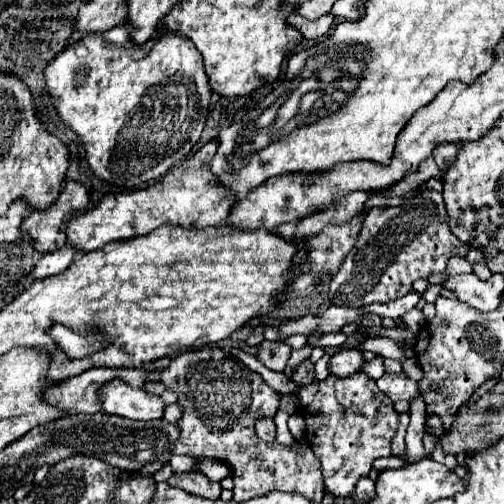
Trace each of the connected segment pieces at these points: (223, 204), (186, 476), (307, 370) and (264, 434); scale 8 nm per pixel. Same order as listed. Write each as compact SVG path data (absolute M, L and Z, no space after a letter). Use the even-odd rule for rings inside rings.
M210 141L196 155L188 157L184 163L174 167L166 175L166 181L154 183L148 189L134 193L104 195L94 209L86 209L68 219L66 245L88 253L104 247L110 241L148 235L164 223L182 227L222 225L228 219L232 199L228 199L228 191L224 191L224 187L220 187L216 183L216 177L208 171L208 163L214 153L216 153L216 141Z
M197 470L175 473L172 479L168 481L170 487L179 487L192 493L192 495L200 495L205 499L218 499L221 493L221 484L210 481L205 475Z
M306 359L306 361L300 363L298 369L294 371L292 381L294 381L296 385L308 385L308 383L312 383L312 379L314 379L314 365Z
M258 419L256 435L260 435L260 439L264 439L264 441L274 441L274 437L276 437L274 421L272 419Z

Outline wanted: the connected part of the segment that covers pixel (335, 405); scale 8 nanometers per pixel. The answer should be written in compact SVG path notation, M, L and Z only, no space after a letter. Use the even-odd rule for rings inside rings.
M356 373L348 379L328 375L322 381L322 399L330 399L332 405L322 409L322 415L306 415L306 441L322 463L326 491L336 497L348 497L356 481L370 473L374 459L390 457L390 441L398 429L398 413L366 373Z

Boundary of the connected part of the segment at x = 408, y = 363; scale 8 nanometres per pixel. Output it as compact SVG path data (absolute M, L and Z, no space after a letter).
M415 358L403 359L401 362L403 371L410 379L418 382L423 377L423 370Z

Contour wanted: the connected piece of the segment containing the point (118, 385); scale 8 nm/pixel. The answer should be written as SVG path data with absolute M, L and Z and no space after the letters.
M114 379L112 383L100 389L102 411L110 415L124 415L126 419L150 421L160 419L164 415L164 401L160 395L148 393L144 389L134 389L122 379Z

